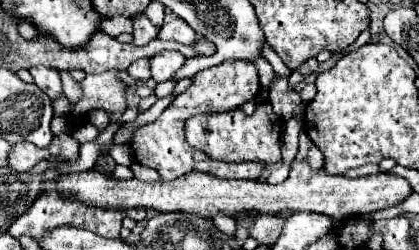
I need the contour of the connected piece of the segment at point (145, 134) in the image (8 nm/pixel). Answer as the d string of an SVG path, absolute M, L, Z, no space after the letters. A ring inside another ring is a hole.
M229 60L229 62L221 62L221 64L207 68L193 76L193 84L179 94L169 108L163 110L161 118L157 118L151 124L139 126L133 132L133 140L131 140L131 148L135 150L135 160L143 166L155 168L161 174L161 180L175 180L187 172L199 170L199 172L207 172L219 178L251 178L257 180L263 166L257 162L241 162L241 164L227 164L227 162L217 162L211 158L205 158L199 150L193 150L187 142L185 142L185 120L191 116L202 112L215 113L230 111L243 106L245 102L253 100L259 94L259 74L257 74L257 66L253 62L245 62L245 60Z

